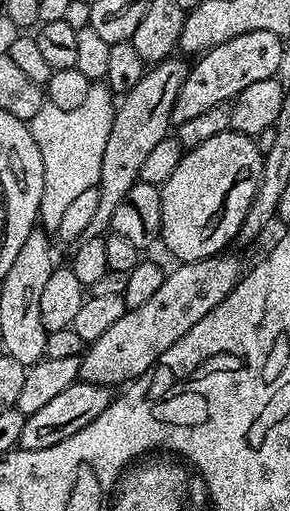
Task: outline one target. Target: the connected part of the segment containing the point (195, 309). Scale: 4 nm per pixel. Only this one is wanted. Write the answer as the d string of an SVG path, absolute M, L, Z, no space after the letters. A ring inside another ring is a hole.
M229 254L181 263L174 271L170 270L163 285L159 285L159 290L144 305L126 310L125 315L103 333L103 337L86 346L81 355L80 378L107 388L112 388L113 383L125 385L139 378L159 356L175 345L175 341L179 341L179 337L183 337L183 333L203 321L203 317L207 317L207 313L211 313L211 309L215 309L231 289L235 289L243 274L243 266Z

